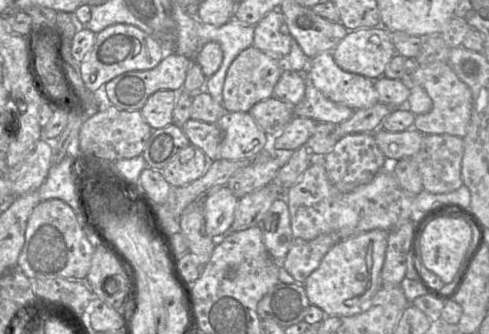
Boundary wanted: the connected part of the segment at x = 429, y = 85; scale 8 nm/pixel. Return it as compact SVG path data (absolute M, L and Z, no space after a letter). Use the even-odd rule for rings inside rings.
M434 62L429 65L419 65L412 75L405 80L410 85L424 88L433 102L430 112L415 116L413 127L423 135L448 134L464 138L468 132L472 110L472 92L461 81L448 62Z

